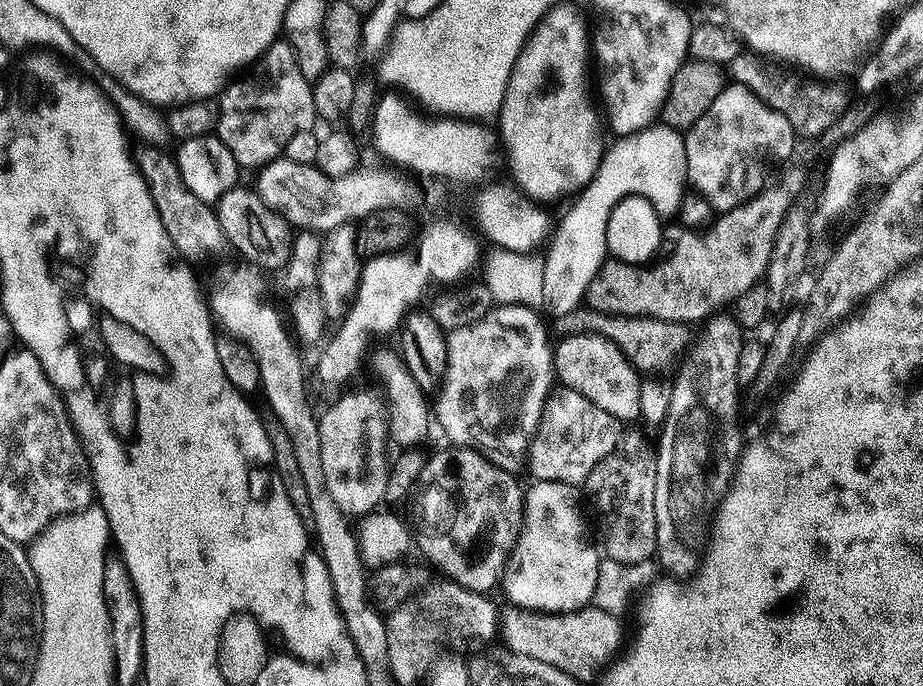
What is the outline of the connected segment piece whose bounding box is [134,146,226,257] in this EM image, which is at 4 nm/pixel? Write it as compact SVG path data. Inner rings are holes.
M151 146L142 148L141 152L137 151L134 156L136 167L148 183L148 189L154 198L154 206L158 206L162 224L166 226L166 232L176 243L177 253L185 257L200 256L203 252L216 252L220 247L225 247L224 231L216 217L215 207L202 202L202 198L194 198L194 194L186 190L175 159L169 153L167 156L167 151L159 148Z

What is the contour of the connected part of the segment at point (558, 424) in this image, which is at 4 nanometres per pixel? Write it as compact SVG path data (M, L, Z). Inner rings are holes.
M560 390L544 405L540 427L526 453L526 461L532 467L536 480L553 480L563 484L580 486L602 461L608 459L622 444L621 421L606 410L594 406L582 394Z

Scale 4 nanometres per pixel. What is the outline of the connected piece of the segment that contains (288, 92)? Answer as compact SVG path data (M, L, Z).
M277 38L255 64L229 84L220 93L218 103L220 117L215 135L244 170L255 169L283 157L286 142L290 142L294 134L311 132L318 124L312 84L302 70L298 70L298 58L294 58L294 50L283 38Z

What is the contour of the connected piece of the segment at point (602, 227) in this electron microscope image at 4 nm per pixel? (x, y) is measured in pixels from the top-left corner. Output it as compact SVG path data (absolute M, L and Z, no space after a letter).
M653 124L636 135L621 137L614 143L616 144L613 148L611 145L605 151L600 168L592 177L591 183L585 185L585 188L579 193L576 198L578 200L565 214L560 226L555 227L554 235L551 237L552 246L548 250L547 258L544 258L542 270L544 303L545 307L551 310L553 317L565 316L581 307L590 282L607 259L608 220L610 220L614 208L623 198L630 196L644 198L651 203L662 218L668 218L670 215L673 217L680 209L687 185L684 136L681 131L665 124Z

